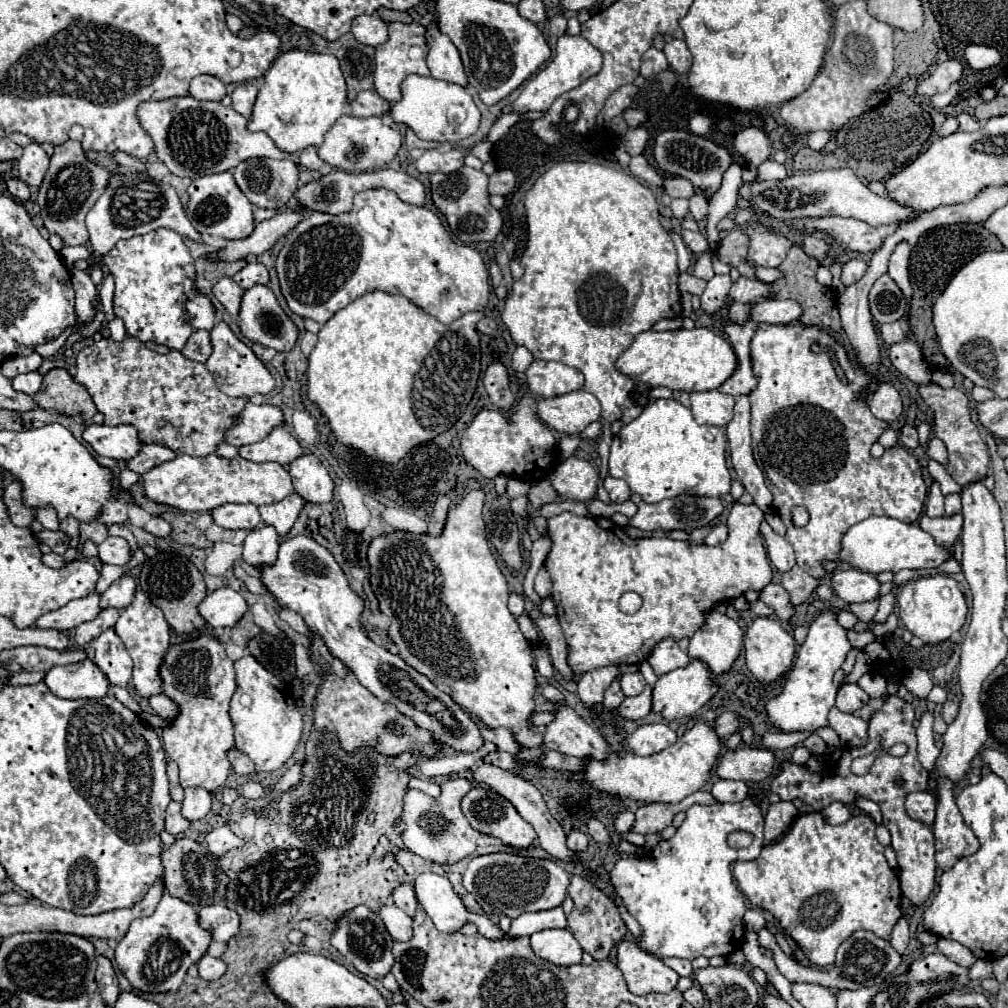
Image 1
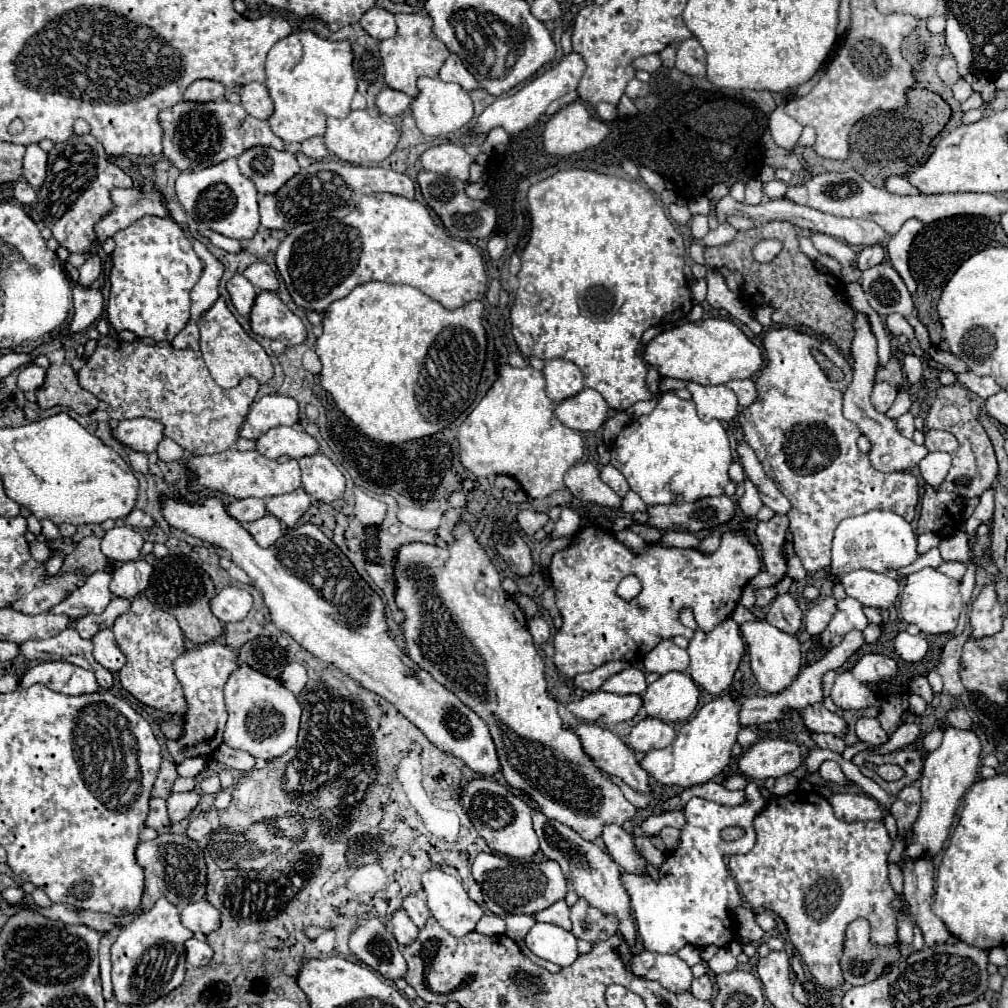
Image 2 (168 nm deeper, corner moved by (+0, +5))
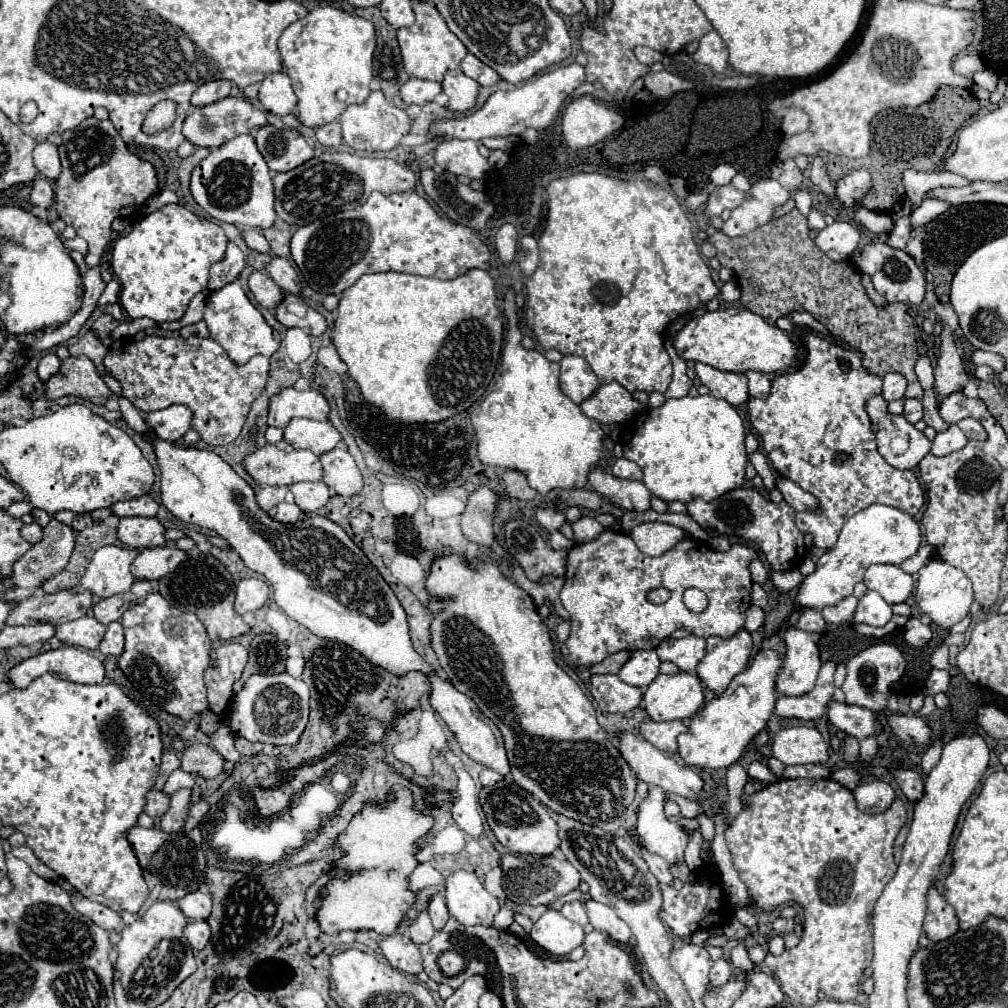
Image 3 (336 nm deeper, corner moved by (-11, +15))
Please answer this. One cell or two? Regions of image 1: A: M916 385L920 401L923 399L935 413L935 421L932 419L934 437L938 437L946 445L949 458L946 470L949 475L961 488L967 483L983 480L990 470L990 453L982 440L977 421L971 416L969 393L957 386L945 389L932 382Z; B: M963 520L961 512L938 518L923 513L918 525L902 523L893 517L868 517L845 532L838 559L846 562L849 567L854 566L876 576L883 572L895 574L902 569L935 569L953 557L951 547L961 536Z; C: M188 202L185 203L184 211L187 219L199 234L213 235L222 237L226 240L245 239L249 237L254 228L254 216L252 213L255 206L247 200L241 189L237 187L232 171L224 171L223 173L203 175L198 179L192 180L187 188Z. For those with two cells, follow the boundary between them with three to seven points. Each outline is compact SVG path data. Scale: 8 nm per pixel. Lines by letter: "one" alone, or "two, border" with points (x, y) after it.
A: one
B: two, border (918, 525), (939, 544), (951, 546)
C: one

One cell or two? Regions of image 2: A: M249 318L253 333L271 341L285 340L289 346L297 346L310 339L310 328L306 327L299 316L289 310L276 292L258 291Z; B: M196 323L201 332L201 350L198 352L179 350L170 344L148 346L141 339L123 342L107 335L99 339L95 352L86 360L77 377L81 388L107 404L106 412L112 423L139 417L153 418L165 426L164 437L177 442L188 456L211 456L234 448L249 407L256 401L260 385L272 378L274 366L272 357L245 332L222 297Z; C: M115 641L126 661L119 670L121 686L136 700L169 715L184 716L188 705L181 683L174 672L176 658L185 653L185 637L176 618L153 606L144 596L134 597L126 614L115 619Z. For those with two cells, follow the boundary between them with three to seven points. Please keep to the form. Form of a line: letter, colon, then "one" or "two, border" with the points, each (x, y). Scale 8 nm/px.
A: one
B: two, border (200, 351), (210, 376), (222, 387), (232, 387), (246, 375), (252, 375), (260, 384)
C: one

